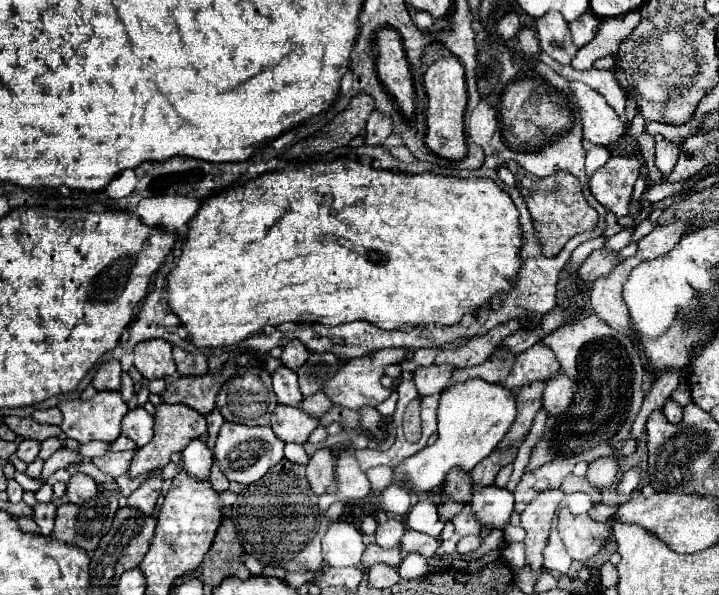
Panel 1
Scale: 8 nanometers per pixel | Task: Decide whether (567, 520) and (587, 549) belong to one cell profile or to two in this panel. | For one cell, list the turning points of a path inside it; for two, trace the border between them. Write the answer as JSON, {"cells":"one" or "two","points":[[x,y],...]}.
{"cells":"one","points":[[578,545]]}

